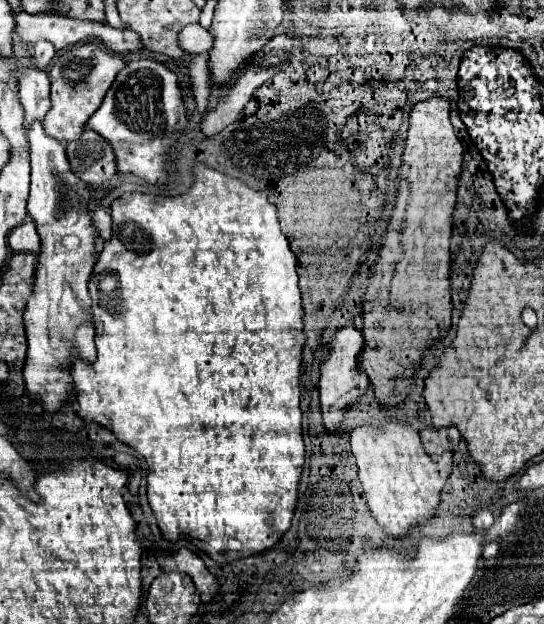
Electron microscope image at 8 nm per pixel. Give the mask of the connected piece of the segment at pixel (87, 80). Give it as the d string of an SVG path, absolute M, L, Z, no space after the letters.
M84 43L84 61L70 61L68 55L58 57L50 67L52 109L42 121L44 133L56 141L70 141L76 139L76 135L82 135L86 121L100 107L106 91L124 65L126 63L120 55L106 51L96 43Z

